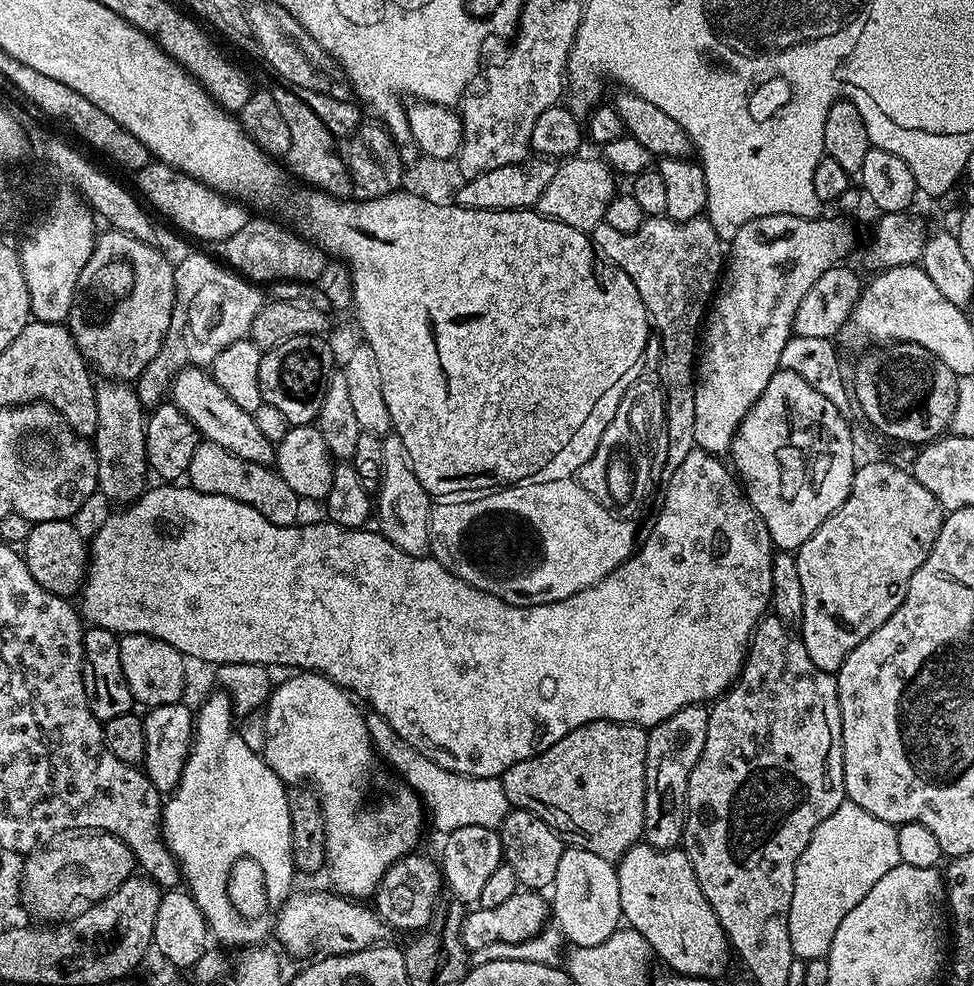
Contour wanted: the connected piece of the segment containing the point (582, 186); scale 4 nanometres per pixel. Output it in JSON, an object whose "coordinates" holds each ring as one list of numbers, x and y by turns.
{"coordinates":[[577,154,557,167,554,178,550,178,550,186,542,190,534,208,546,218,557,220,566,226,574,226,574,230,591,233,594,226,604,223,606,206,610,206,612,197,618,192,618,180,603,159,591,160,584,155]]}

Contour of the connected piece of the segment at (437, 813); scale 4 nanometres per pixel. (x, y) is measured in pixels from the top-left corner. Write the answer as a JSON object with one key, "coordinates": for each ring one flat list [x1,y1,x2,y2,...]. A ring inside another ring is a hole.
{"coordinates":[[369,711,366,719,373,747,383,759,385,756,396,767,397,774,404,779,401,781,420,797,430,817,431,827,433,824,440,834,462,830,462,826,496,828,498,822,506,818,510,805,506,798,503,779,494,776,474,778,446,770,438,766,438,762,430,762,426,754,414,750,414,746,403,740,390,726,390,722,386,722,386,718]]}

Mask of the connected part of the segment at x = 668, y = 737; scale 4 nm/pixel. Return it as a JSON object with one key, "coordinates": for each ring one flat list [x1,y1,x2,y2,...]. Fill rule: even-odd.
{"coordinates":[[688,704,678,714,670,714,648,732,646,746,646,782,644,784,643,839,655,848,675,849,684,839,684,813,688,807,690,770,706,746,707,707]]}

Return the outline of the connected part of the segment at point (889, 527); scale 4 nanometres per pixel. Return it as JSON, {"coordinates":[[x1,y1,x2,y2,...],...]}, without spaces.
{"coordinates":[[872,460,857,467,846,502,842,502,842,506,838,506,838,510,834,510,834,514,830,514,830,518,826,518,812,537,794,552,804,599,798,635,814,666,836,673,850,650,874,634,874,630,878,630,878,626,882,626,886,618,902,606,910,578,914,578,914,570,926,562,942,530,945,515,946,509,936,501,934,494,930,494,930,490,926,490,926,486,922,486,922,482,912,477,907,467,899,468,884,460]]}

